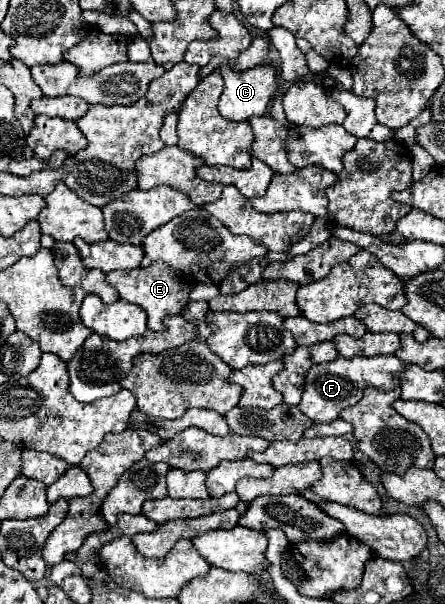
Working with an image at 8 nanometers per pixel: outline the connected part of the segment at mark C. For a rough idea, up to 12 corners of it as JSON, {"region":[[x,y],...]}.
{"region":[[271,65],[219,67],[219,113],[231,121],[263,115],[277,93]]}

